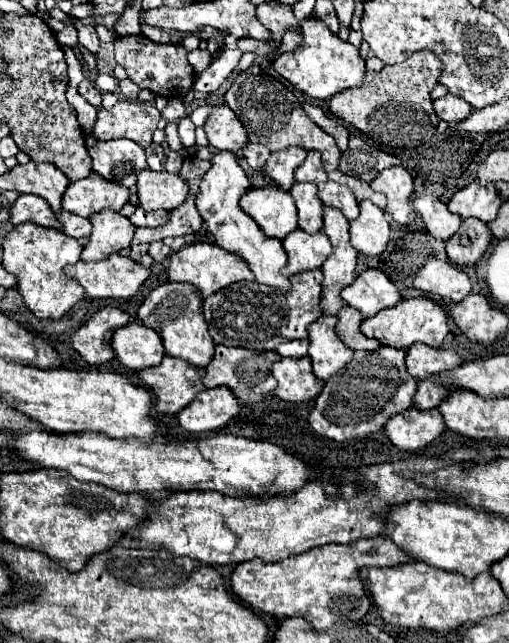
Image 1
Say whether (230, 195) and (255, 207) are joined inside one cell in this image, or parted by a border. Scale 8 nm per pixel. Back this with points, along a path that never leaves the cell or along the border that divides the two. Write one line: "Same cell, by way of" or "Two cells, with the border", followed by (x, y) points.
Two cells, with the border (251, 188), (240, 199), (240, 207), (256, 221), (258, 227), (267, 236), (282, 240)

